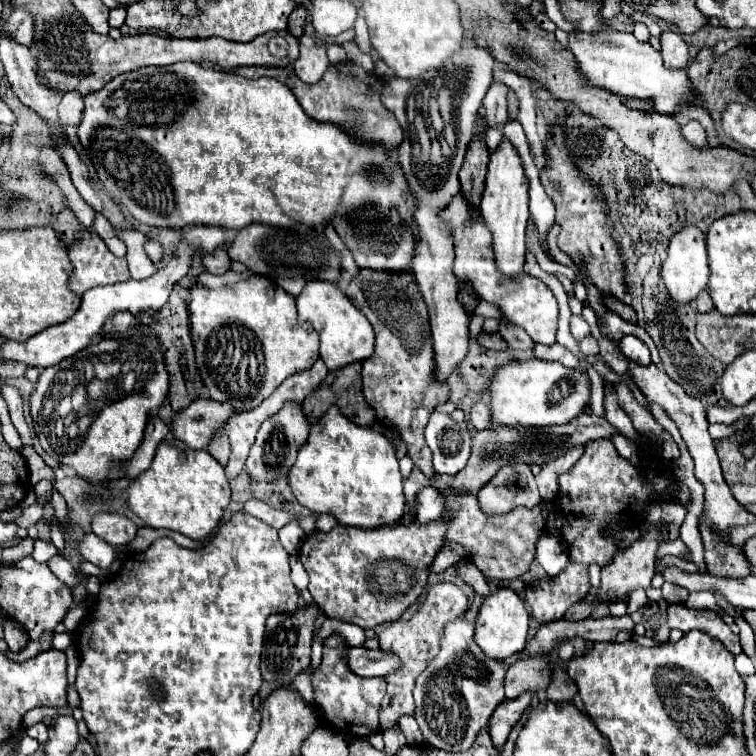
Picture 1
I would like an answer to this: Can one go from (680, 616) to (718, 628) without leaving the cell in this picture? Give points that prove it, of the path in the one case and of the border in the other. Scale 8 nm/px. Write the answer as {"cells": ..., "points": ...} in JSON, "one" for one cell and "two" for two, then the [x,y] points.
{"cells":"one","points":[[699,624]]}

